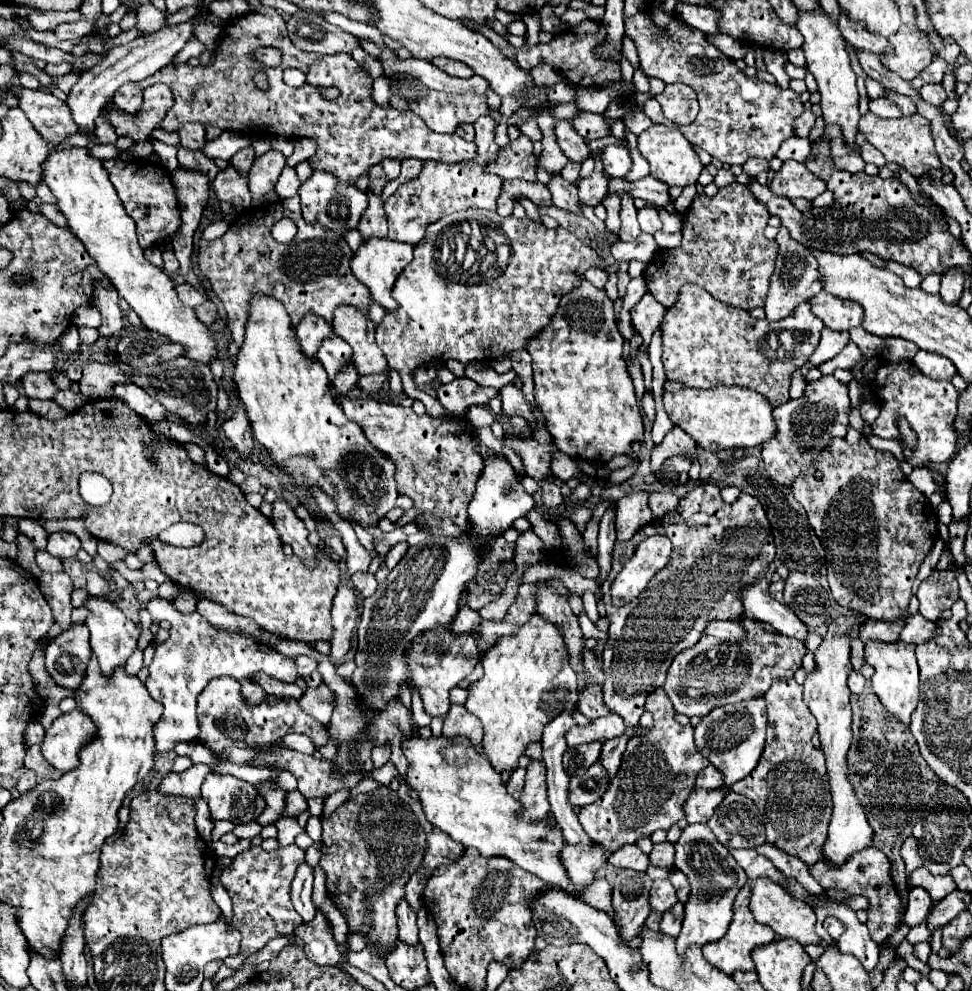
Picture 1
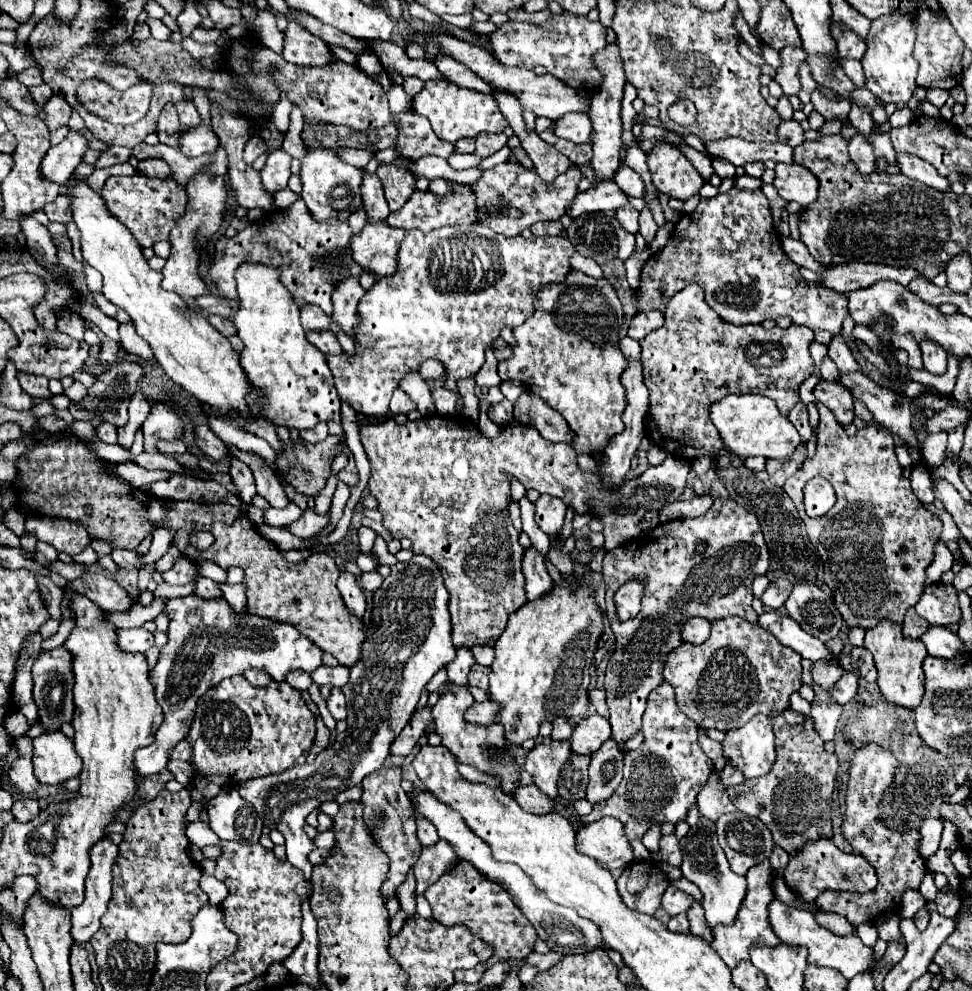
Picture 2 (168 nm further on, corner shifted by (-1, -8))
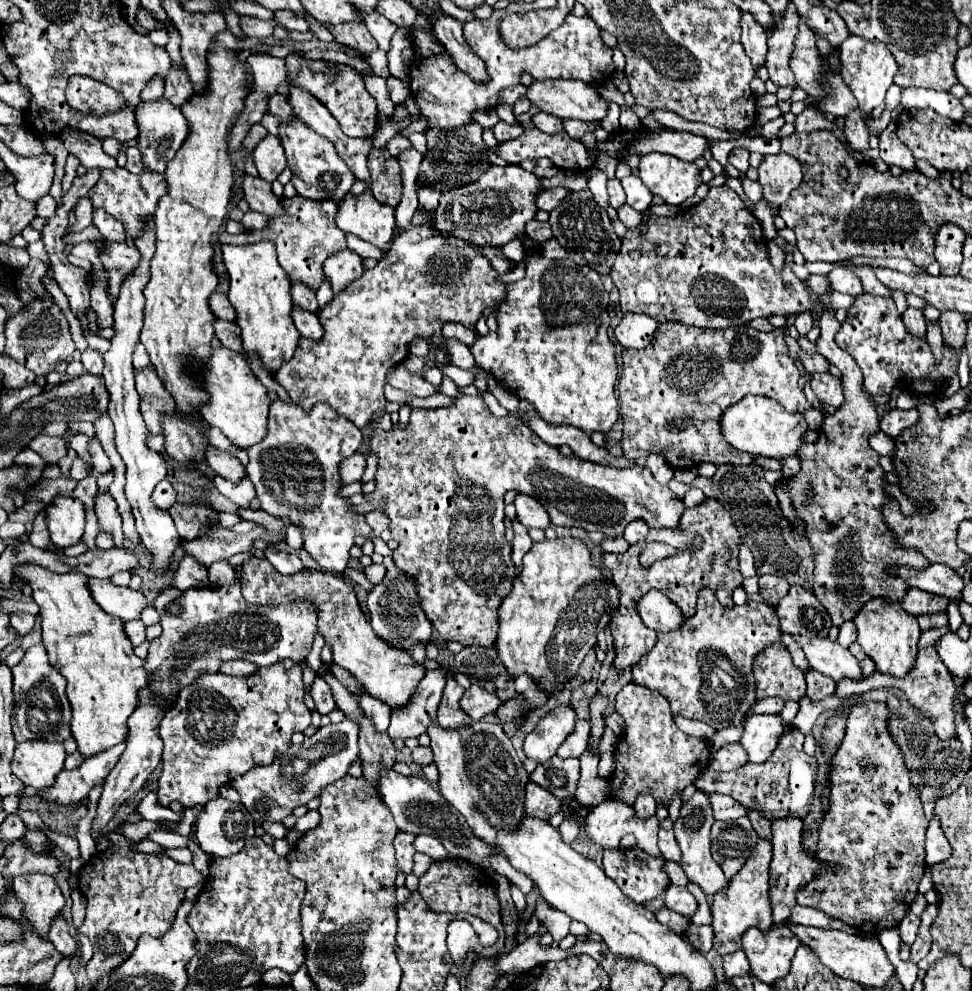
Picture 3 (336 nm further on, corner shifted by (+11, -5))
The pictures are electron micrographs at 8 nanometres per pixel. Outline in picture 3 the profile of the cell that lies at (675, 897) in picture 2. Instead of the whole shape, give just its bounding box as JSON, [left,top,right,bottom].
[666,885,698,917]

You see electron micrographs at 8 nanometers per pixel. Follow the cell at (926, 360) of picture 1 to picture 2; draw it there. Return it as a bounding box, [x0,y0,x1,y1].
[920,342,948,374]

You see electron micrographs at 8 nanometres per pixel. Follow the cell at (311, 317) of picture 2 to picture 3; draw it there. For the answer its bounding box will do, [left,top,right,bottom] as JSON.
[292,283,318,313]

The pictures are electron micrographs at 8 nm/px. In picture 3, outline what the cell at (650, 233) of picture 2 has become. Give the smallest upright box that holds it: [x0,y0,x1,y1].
[618,205,642,227]

